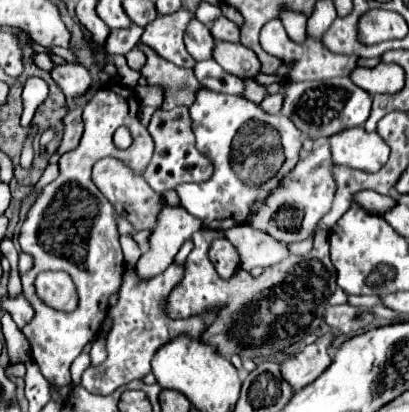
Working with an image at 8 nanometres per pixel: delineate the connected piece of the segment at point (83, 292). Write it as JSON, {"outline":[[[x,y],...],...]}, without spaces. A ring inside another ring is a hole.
{"outline":[[[106,84],[100,88],[94,98],[84,106],[82,122],[84,134],[78,144],[68,154],[62,154],[58,160],[60,174],[54,182],[44,186],[34,204],[30,206],[26,220],[20,230],[20,246],[22,252],[34,256],[34,266],[26,274],[22,274],[22,288],[26,300],[34,308],[34,318],[22,328],[22,334],[28,338],[32,350],[32,360],[38,364],[42,376],[54,386],[68,386],[70,380],[70,364],[80,356],[82,348],[96,338],[100,332],[100,322],[108,312],[108,298],[122,284],[124,274],[124,258],[120,248],[120,234],[116,230],[116,212],[108,200],[96,190],[90,180],[90,170],[98,158],[116,156],[128,162],[138,174],[146,168],[152,158],[154,140],[148,130],[138,120],[140,104],[136,100],[134,90],[120,84]],[[128,126],[132,134],[132,146],[120,150],[112,142],[112,134],[120,128]],[[46,270],[62,270],[68,272],[76,284],[80,294],[80,304],[72,312],[60,312],[46,306],[34,288],[34,280],[40,272]]]}

